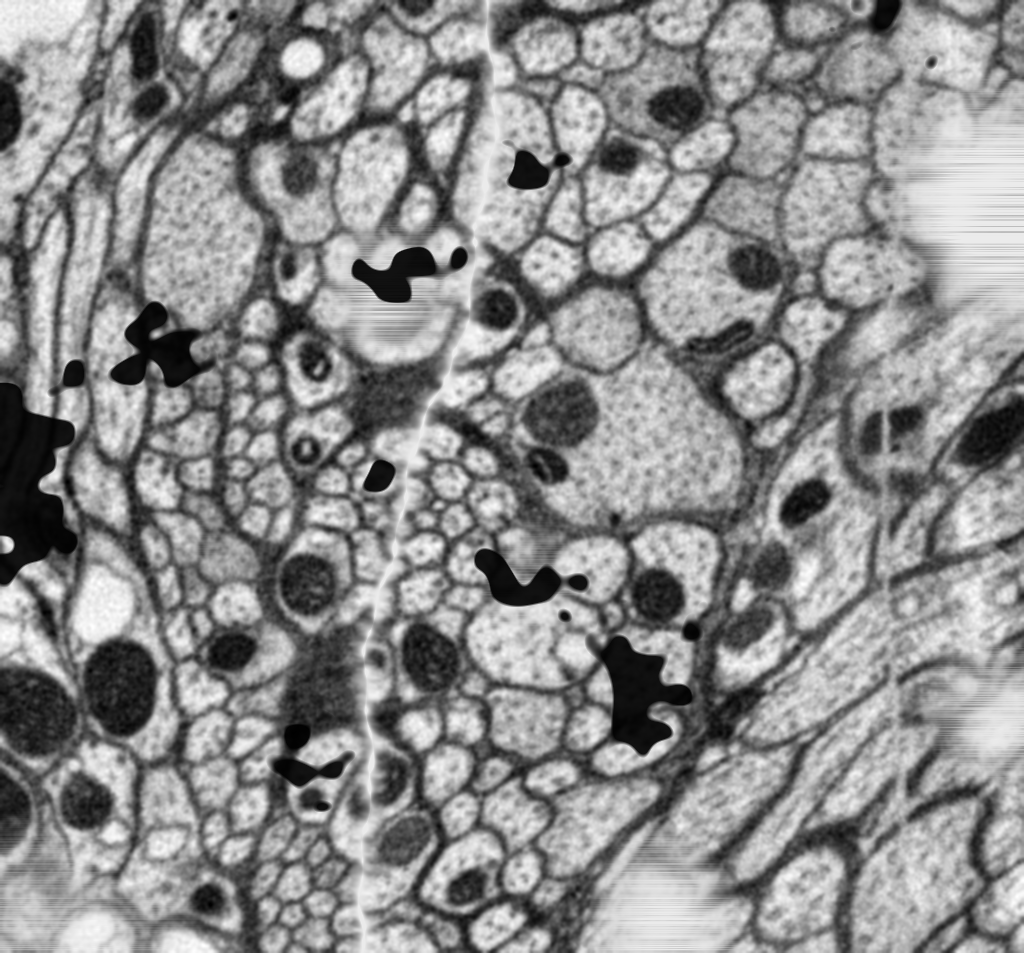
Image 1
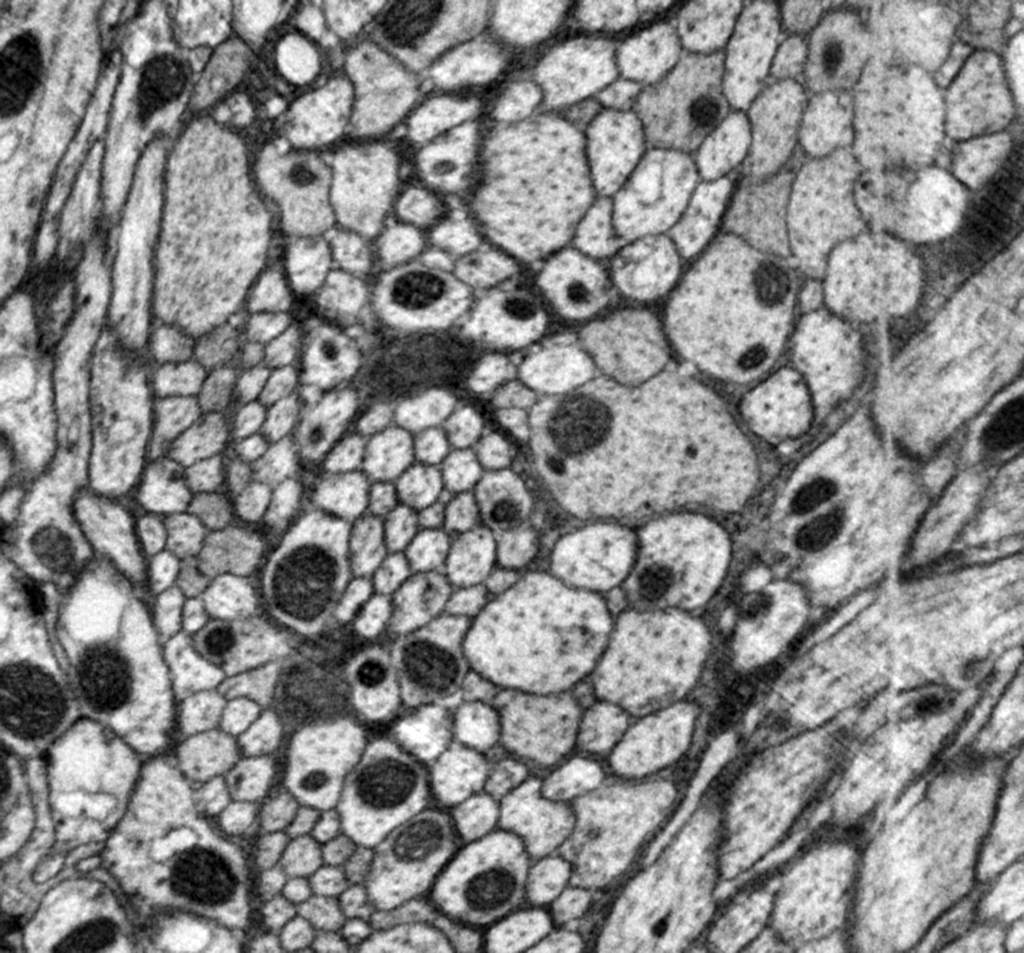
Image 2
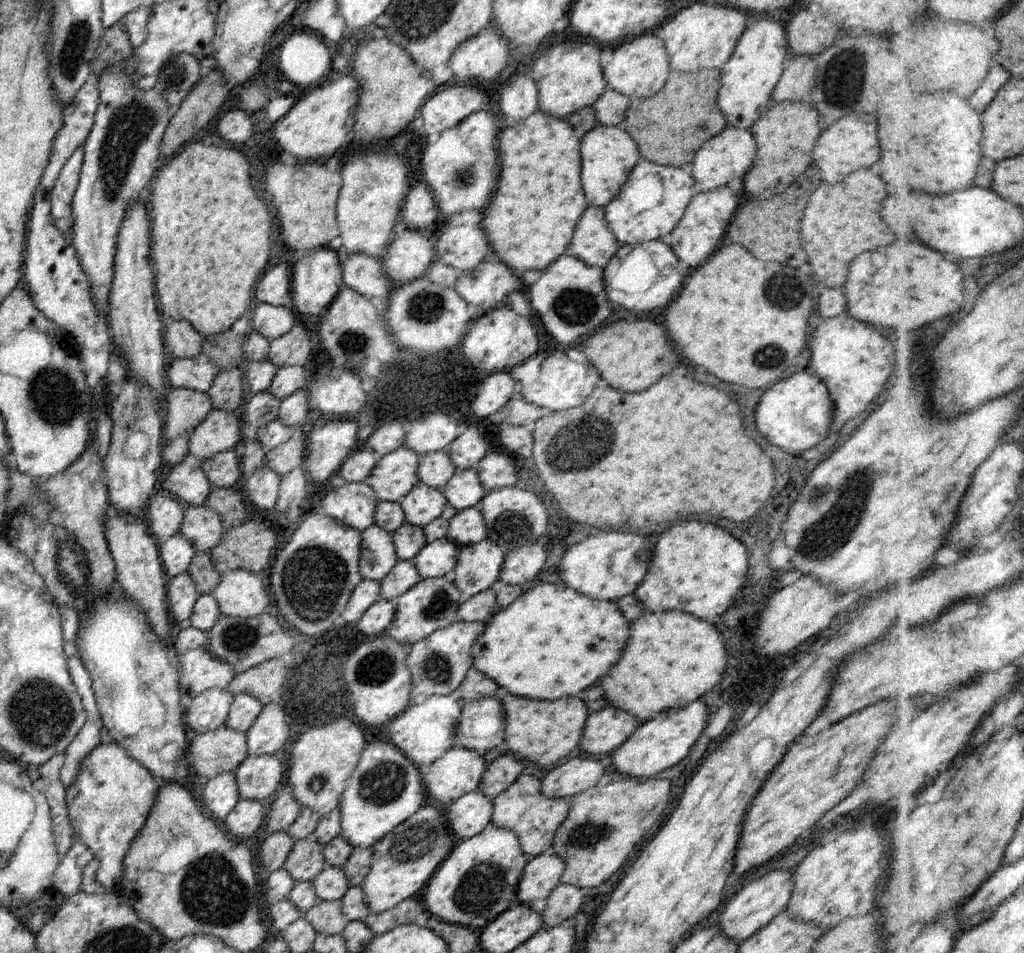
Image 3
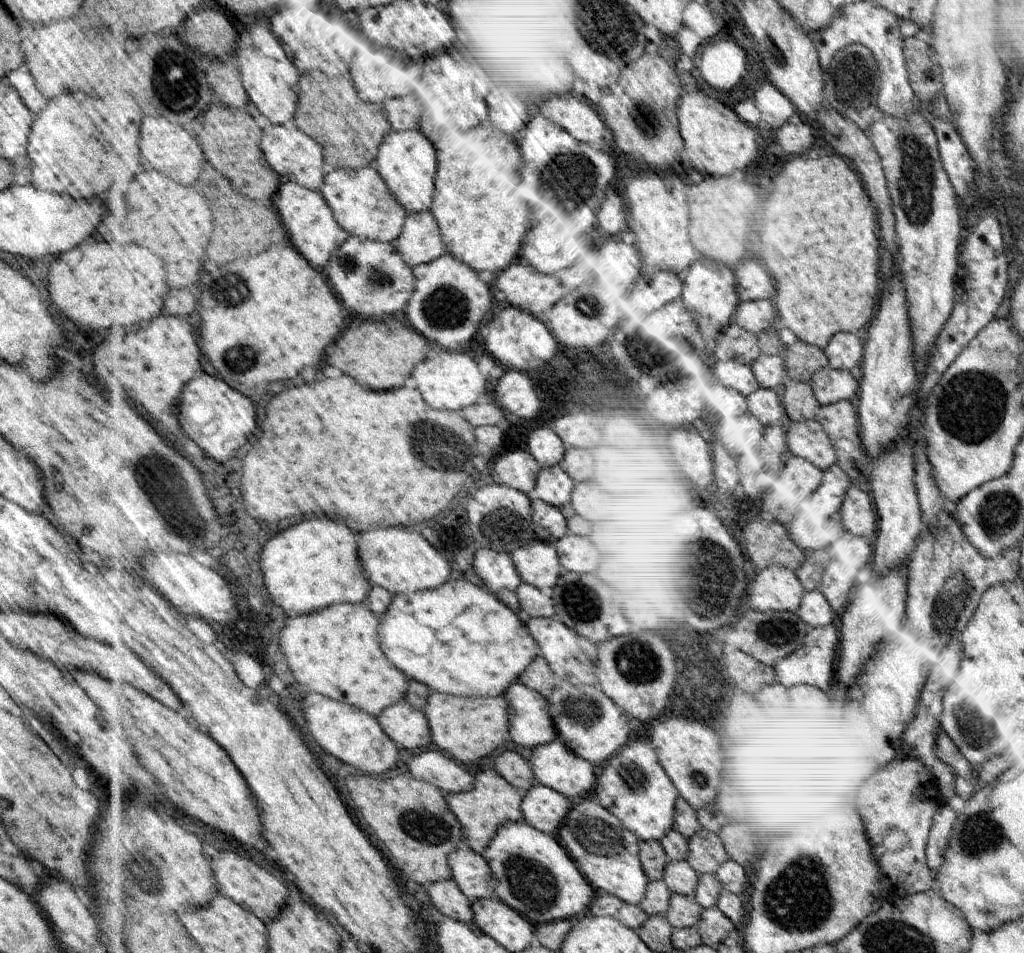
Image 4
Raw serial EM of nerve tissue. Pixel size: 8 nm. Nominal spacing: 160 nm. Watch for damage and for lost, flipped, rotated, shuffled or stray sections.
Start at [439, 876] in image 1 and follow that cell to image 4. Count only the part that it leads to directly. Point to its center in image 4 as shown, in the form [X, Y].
[531, 874]

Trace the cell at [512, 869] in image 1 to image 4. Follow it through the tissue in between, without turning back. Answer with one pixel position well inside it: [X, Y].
[470, 873]

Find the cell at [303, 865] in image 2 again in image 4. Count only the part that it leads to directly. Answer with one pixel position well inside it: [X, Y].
[705, 852]

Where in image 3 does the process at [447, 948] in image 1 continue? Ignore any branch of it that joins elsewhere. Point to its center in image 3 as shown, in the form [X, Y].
[461, 940]

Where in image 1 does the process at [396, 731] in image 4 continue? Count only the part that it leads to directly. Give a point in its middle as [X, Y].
[590, 725]

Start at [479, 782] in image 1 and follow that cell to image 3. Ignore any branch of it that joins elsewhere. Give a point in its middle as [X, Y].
[499, 777]

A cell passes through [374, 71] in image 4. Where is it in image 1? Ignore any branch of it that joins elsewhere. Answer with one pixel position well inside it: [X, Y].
[612, 42]

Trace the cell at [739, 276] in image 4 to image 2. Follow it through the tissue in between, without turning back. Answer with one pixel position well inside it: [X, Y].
[271, 293]

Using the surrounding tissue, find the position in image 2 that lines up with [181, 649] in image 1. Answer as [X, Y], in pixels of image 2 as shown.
[167, 636]

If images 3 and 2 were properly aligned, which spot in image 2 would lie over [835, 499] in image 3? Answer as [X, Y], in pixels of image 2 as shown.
[825, 494]

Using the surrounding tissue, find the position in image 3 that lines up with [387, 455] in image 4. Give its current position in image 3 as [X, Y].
[632, 459]

